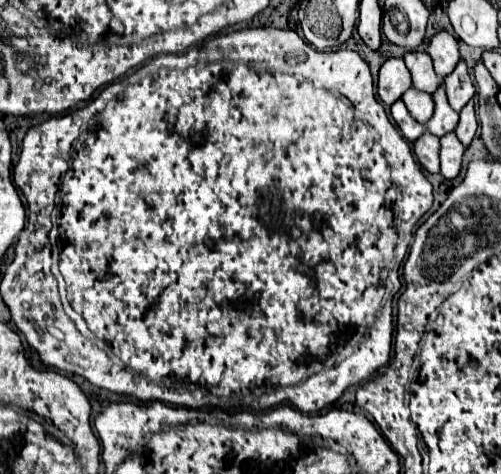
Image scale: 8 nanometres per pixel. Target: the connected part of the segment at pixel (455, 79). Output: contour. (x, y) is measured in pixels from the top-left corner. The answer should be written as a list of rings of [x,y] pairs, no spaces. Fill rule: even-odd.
[[[460,59],[456,69],[444,79],[444,87],[448,93],[448,101],[456,111],[460,111],[474,97],[474,83],[464,59]]]

